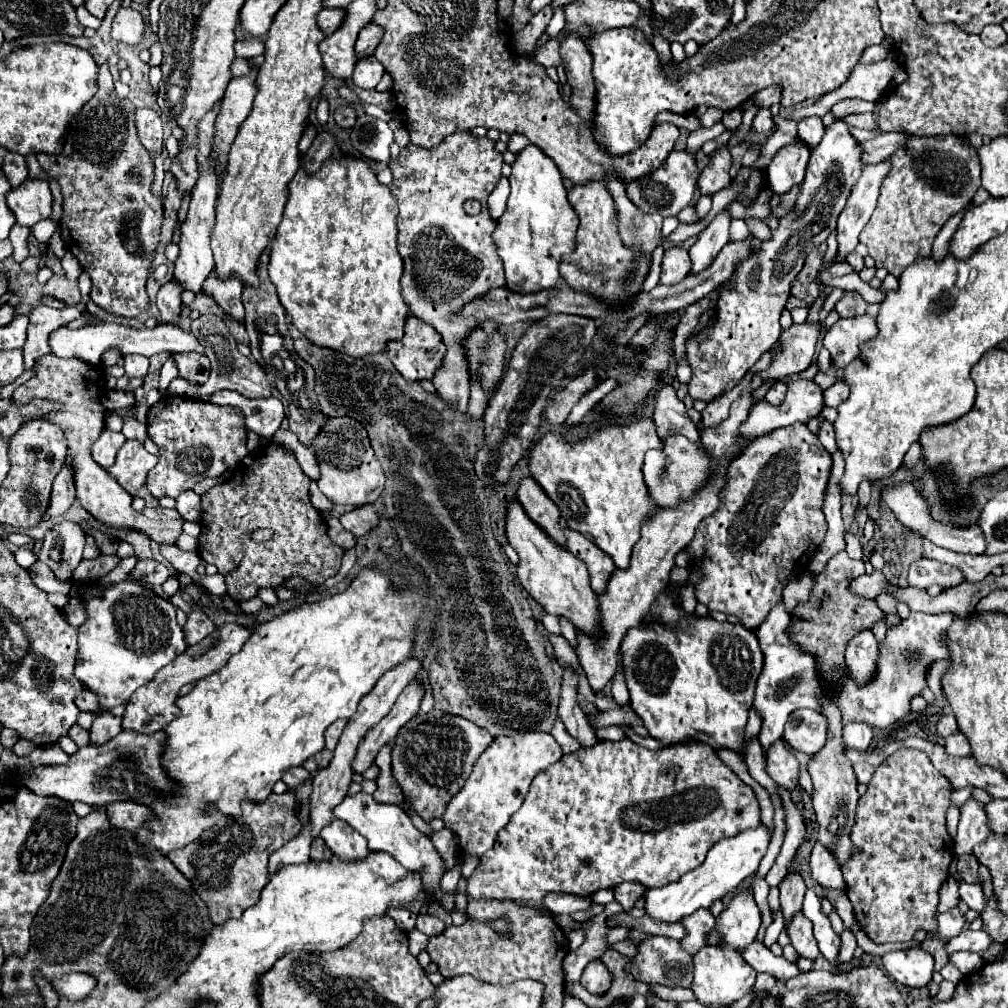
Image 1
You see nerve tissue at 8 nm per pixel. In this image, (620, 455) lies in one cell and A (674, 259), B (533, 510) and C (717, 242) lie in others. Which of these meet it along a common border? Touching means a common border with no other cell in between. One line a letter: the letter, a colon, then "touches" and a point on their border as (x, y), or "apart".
A: apart
B: touches (546, 494)
C: apart

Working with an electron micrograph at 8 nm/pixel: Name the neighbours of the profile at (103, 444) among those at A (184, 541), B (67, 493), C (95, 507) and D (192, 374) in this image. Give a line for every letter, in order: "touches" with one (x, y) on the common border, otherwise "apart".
A: apart
B: apart
C: touches (92, 456)
D: apart

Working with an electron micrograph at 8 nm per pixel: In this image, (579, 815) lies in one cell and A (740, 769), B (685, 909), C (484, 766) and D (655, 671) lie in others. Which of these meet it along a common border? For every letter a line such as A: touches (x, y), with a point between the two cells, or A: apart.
A: touches (732, 769)
B: touches (705, 857)
C: touches (521, 805)
D: touches (691, 740)

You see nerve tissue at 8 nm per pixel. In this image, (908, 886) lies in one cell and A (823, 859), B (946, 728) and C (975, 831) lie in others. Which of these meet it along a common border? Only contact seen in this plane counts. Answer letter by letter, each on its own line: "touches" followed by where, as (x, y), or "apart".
A: touches (843, 877)
B: apart
C: touches (953, 845)

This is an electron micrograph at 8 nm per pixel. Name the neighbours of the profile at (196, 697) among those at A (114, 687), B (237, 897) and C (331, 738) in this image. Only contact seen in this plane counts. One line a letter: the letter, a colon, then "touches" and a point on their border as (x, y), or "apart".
A: apart
B: touches (221, 816)
C: touches (328, 726)

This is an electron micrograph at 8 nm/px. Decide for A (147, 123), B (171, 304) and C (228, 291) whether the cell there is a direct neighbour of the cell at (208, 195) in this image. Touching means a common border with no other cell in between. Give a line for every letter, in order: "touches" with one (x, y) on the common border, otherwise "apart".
A: apart
B: touches (179, 284)
C: touches (205, 279)

